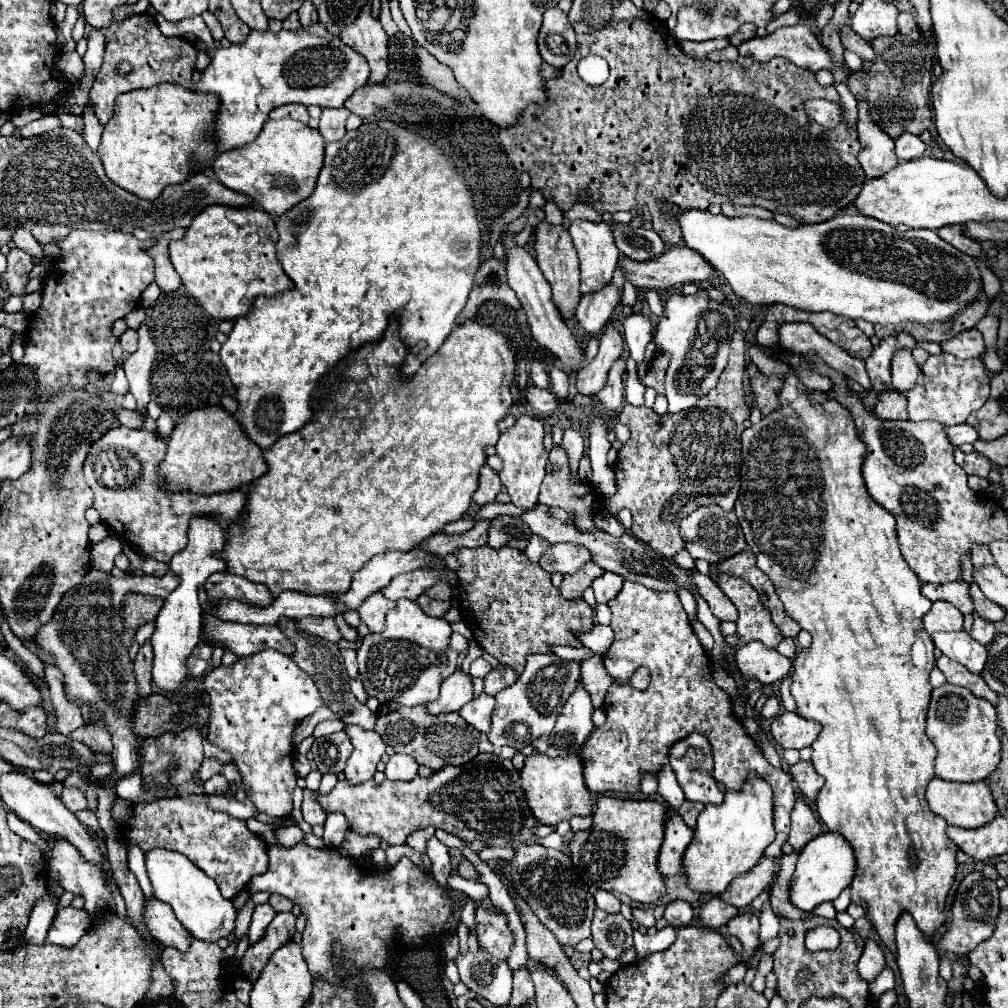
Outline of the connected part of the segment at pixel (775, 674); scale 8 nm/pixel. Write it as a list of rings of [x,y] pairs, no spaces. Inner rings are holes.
[[[749,642],[745,646],[739,646],[735,650],[735,664],[737,664],[737,670],[741,672],[743,678],[757,678],[761,684],[773,684],[773,682],[785,678],[793,666],[793,662],[789,658],[781,656],[777,650],[765,648],[761,642]]]

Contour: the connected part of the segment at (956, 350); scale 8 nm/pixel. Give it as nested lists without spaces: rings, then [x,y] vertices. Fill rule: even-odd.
[[[975,328],[965,330],[963,334],[957,334],[951,342],[945,342],[941,348],[943,352],[949,352],[957,358],[979,358],[985,352],[983,336]]]

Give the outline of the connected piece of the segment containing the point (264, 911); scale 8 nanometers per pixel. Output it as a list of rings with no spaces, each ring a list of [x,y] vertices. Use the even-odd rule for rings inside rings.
[[[257,904],[255,912],[253,912],[253,920],[249,926],[249,942],[255,944],[261,940],[261,936],[265,934],[267,926],[271,924],[271,920],[275,918],[275,910],[271,908],[271,904]]]

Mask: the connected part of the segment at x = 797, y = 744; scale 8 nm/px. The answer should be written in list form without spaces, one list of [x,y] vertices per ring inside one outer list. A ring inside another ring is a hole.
[[[783,712],[773,718],[771,736],[783,748],[805,748],[811,746],[819,736],[819,722],[801,718],[797,712]]]

